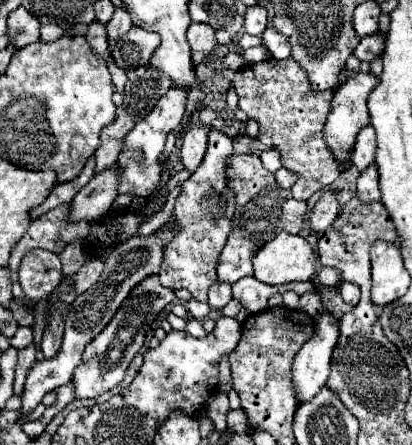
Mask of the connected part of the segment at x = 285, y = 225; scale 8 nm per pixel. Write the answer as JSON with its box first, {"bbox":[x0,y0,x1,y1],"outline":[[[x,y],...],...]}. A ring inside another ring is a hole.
{"bbox":[218,154,306,284],"outline":[[[234,154],[228,166],[228,180],[236,192],[236,216],[232,220],[232,232],[226,240],[226,246],[220,254],[218,262],[218,280],[226,280],[234,284],[244,276],[252,276],[252,254],[264,242],[272,240],[278,232],[298,234],[304,226],[306,202],[294,200],[290,190],[278,186],[276,176],[268,172],[260,158],[254,154]]]}

